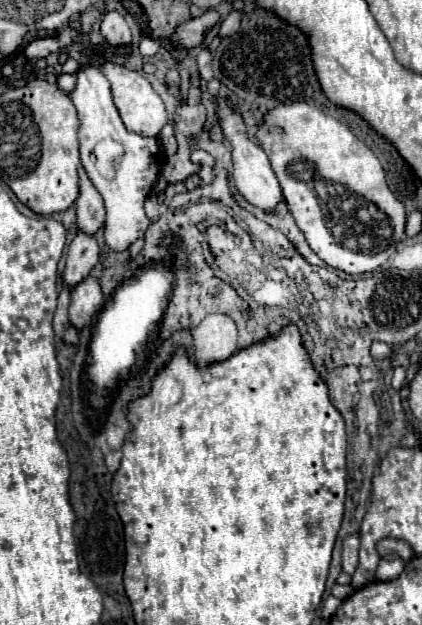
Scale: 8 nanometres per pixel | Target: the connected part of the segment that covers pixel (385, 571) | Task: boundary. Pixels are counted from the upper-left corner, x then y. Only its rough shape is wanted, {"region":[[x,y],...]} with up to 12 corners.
{"region":[[402,559],[380,561],[378,581],[392,581],[404,569]]}

